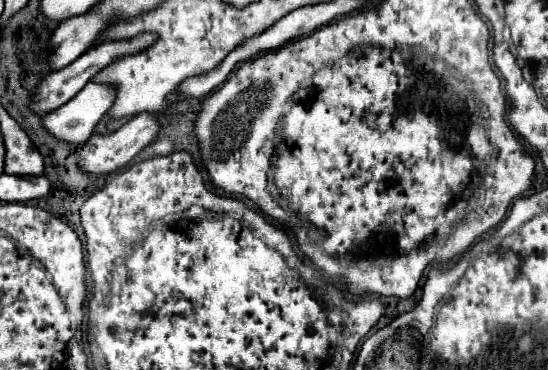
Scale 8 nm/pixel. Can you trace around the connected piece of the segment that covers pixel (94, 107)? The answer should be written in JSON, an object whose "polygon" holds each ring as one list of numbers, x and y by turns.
{"polygon":[[88,82,72,100,42,116,42,128,58,140,84,144,114,100,114,88]]}

